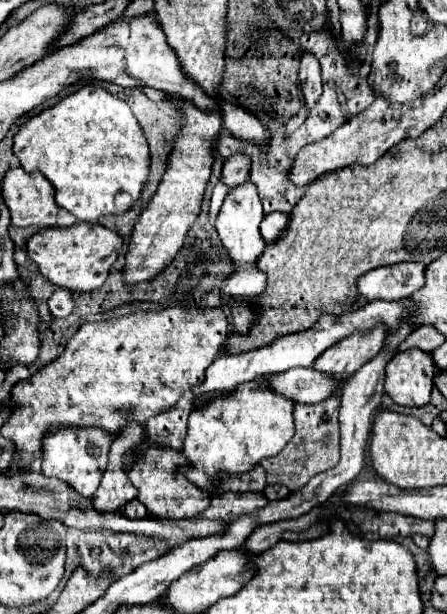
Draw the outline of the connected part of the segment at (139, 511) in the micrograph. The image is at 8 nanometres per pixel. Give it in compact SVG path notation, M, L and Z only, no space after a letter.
M135 498L135 500L131 500L125 508L123 508L123 512L129 516L129 518L145 518L147 516L147 508Z

